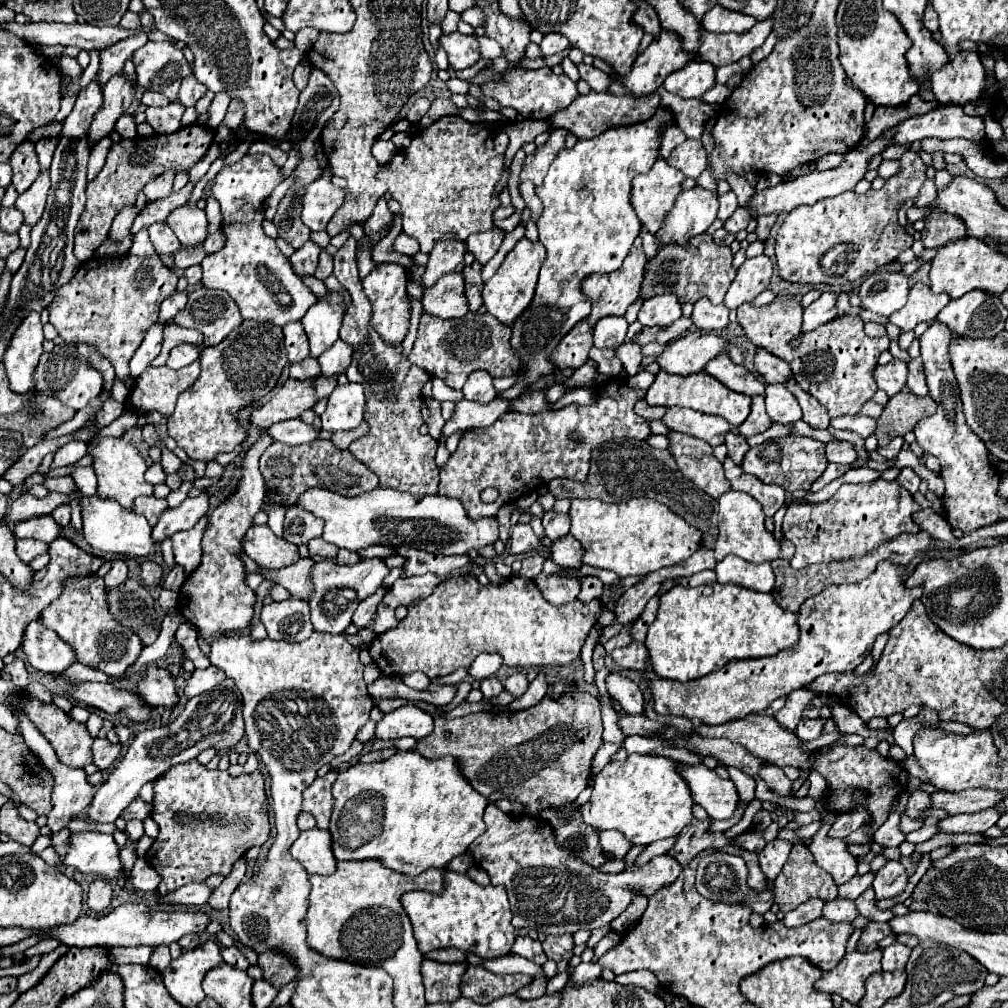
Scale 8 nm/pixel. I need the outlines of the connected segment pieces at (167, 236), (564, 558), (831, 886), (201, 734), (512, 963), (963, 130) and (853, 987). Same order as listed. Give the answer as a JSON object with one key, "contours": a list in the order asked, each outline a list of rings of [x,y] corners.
{"contours":[[[[154,223],[150,225],[150,239],[152,239],[152,245],[158,253],[176,253],[180,249],[180,243],[178,243],[178,237],[174,235],[174,231],[166,225],[166,223]]],[[[564,535],[564,539],[552,541],[552,559],[564,567],[580,567],[580,543],[572,535]]],[[[798,843],[792,847],[782,873],[774,881],[774,895],[780,911],[786,913],[812,897],[822,901],[836,899],[838,887],[830,879],[830,873],[814,863],[810,849]]],[[[230,679],[224,681],[210,695],[206,693],[188,699],[184,711],[166,729],[154,727],[136,735],[126,755],[118,761],[108,779],[102,785],[98,785],[98,791],[90,803],[90,821],[114,823],[120,817],[120,813],[128,807],[128,803],[138,797],[144,783],[158,779],[162,773],[166,773],[170,767],[178,763],[188,763],[196,759],[198,753],[208,747],[214,747],[218,753],[222,749],[230,749],[242,739],[242,735],[244,735],[242,703]]],[[[504,955],[492,961],[484,961],[484,967],[492,973],[528,973],[534,975],[536,971],[540,971],[538,965],[530,963],[528,959],[522,959],[520,955]]],[[[938,105],[934,111],[926,115],[908,117],[894,129],[896,129],[894,143],[912,143],[922,141],[926,137],[938,137],[938,139],[964,137],[970,141],[984,139],[984,121],[980,117],[966,115],[962,107]]],[[[874,949],[870,953],[852,951],[842,957],[842,961],[822,975],[820,981],[816,981],[816,991],[824,993],[838,993],[844,1001],[850,1001],[854,1005],[860,1003],[864,995],[864,981],[870,973],[882,971],[880,967],[882,951]]]]}

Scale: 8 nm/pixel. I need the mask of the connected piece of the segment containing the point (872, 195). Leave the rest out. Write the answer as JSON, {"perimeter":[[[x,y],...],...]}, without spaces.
{"perimeter":[[[914,151],[904,153],[900,163],[902,171],[890,177],[880,191],[870,189],[864,195],[846,191],[832,199],[822,199],[812,207],[802,205],[790,211],[776,237],[776,265],[780,277],[790,283],[846,285],[896,261],[904,249],[912,247],[912,235],[898,225],[896,205],[898,201],[918,197],[928,167]]]}

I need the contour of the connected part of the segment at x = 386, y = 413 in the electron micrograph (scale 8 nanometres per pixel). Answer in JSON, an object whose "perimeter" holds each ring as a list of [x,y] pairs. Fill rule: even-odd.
{"perimeter":[[[350,237],[346,245],[334,255],[334,275],[352,299],[340,329],[340,339],[352,345],[352,361],[346,369],[346,377],[352,383],[364,385],[366,423],[370,427],[366,437],[356,439],[348,451],[378,475],[382,489],[404,491],[414,495],[414,499],[422,499],[422,495],[436,495],[438,467],[434,463],[434,455],[438,443],[432,437],[420,435],[420,427],[424,425],[420,413],[424,399],[422,387],[430,379],[430,373],[422,367],[414,367],[402,355],[402,345],[390,347],[388,343],[382,343],[374,327],[370,327],[370,301],[366,299],[362,281],[358,279],[354,237]]]}

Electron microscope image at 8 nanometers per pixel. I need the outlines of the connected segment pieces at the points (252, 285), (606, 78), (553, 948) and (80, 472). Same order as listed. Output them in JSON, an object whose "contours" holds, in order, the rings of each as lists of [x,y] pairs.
{"contours":[[[[244,155],[238,163],[216,175],[212,195],[220,203],[226,245],[202,261],[204,287],[224,289],[238,303],[242,319],[270,321],[278,327],[300,321],[316,299],[302,279],[294,275],[288,257],[276,247],[276,241],[262,231],[264,201],[280,181],[280,167],[268,155]]],[[[580,63],[578,69],[580,69],[580,77],[592,87],[592,91],[598,91],[598,93],[608,91],[608,87],[612,83],[610,75],[606,75],[604,71],[600,71],[600,69],[592,67],[592,65],[586,65],[586,63]]],[[[548,935],[544,939],[544,953],[548,955],[548,959],[554,959],[554,961],[560,961],[560,959],[566,959],[570,961],[572,959],[572,949],[574,949],[574,939],[572,935]]],[[[90,465],[88,467],[76,467],[70,475],[76,481],[76,487],[80,489],[82,495],[86,495],[86,497],[96,495],[96,475],[94,475],[94,469]]]]}

